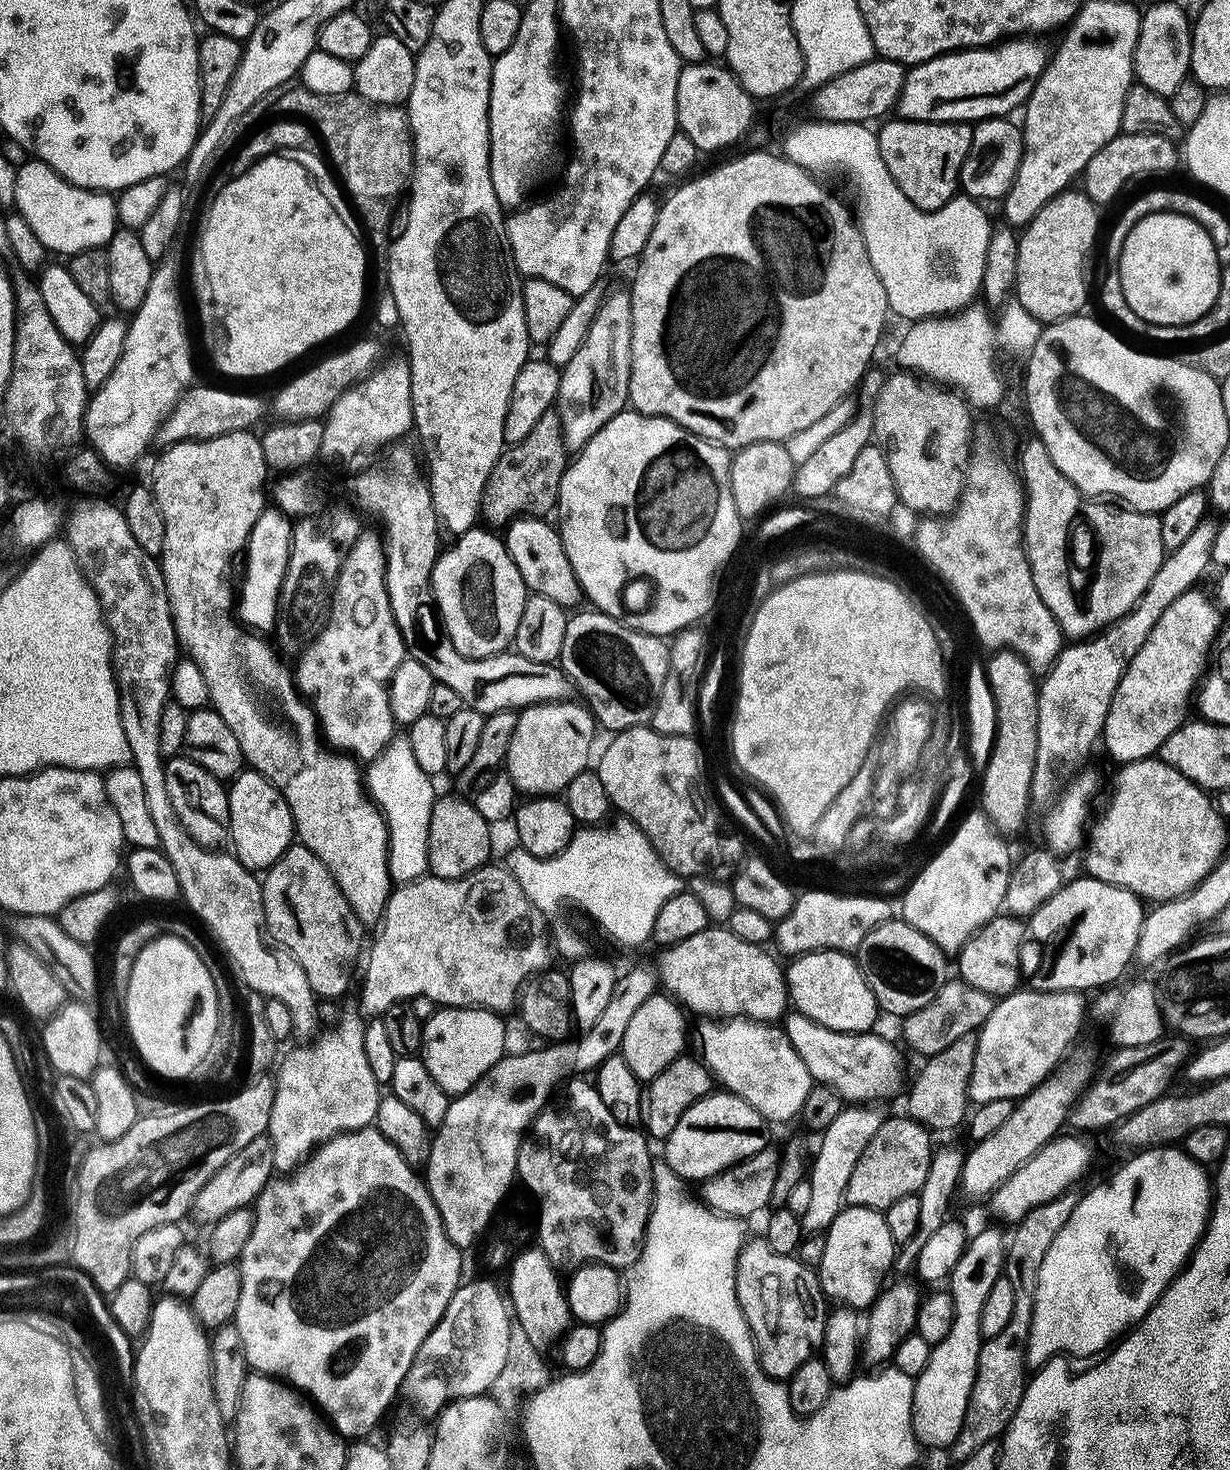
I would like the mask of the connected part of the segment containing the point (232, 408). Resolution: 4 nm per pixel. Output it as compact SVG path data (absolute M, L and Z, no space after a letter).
M193 386L184 393L184 399L169 414L160 428L158 444L161 449L185 444L188 440L213 440L226 434L252 432L256 424L256 400L244 392L227 392L224 388Z

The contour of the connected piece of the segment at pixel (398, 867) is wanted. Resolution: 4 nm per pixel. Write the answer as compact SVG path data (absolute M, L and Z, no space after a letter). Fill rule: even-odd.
M404 736L395 738L369 768L366 788L387 822L392 879L397 885L412 884L429 873L430 826L438 801L435 781L418 764L411 742Z

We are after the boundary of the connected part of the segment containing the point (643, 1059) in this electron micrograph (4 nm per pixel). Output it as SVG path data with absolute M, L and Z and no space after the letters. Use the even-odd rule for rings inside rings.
M657 994L654 998L650 998L650 1002L646 1002L646 1006L642 1006L638 1014L634 1014L634 1019L630 1021L630 1030L626 1030L622 1055L630 1070L634 1070L634 1074L641 1082L651 1082L654 1078L658 1078L658 1074L662 1074L666 1066L670 1066L685 1055L687 1048L684 1047L688 1044L688 1024L684 1021L684 1016L686 1017L685 1009L675 999L664 994Z

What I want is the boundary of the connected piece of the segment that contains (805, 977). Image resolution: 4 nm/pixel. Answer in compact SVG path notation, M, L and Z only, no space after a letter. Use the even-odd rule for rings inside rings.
M843 952L797 956L787 965L788 994L795 1011L835 1032L871 1033L882 1013L859 963Z

